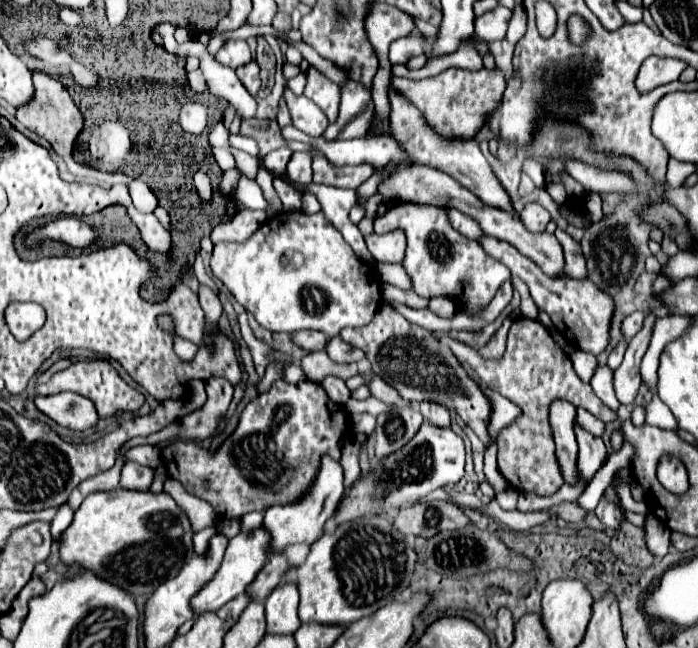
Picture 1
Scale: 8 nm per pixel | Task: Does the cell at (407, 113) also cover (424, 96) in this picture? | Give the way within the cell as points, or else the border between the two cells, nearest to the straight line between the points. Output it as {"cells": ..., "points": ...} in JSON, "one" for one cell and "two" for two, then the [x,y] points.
{"cells":"two","points":[[391,84],[407,100],[413,102],[424,114],[426,121],[429,121],[429,124],[436,130],[436,133],[442,134],[447,138],[474,138]]}

